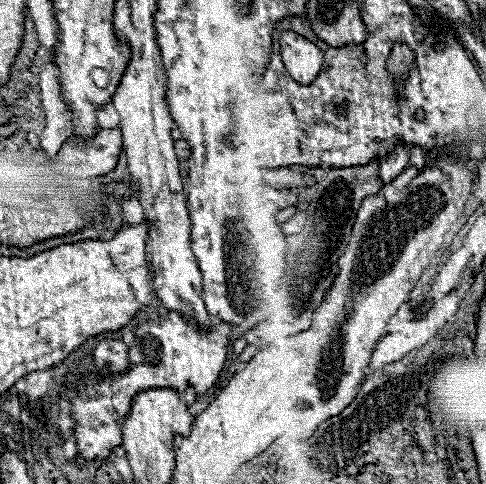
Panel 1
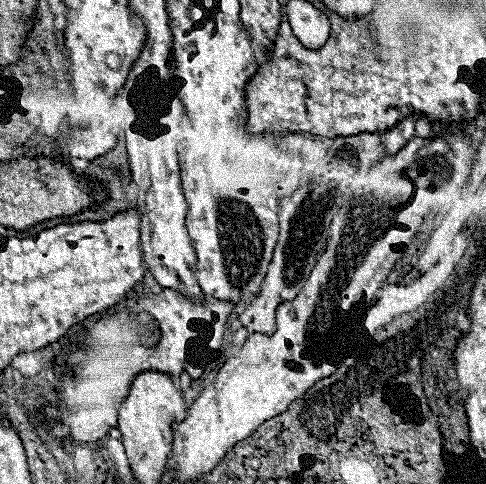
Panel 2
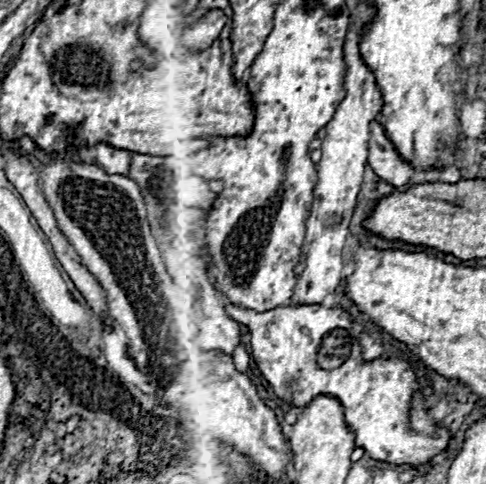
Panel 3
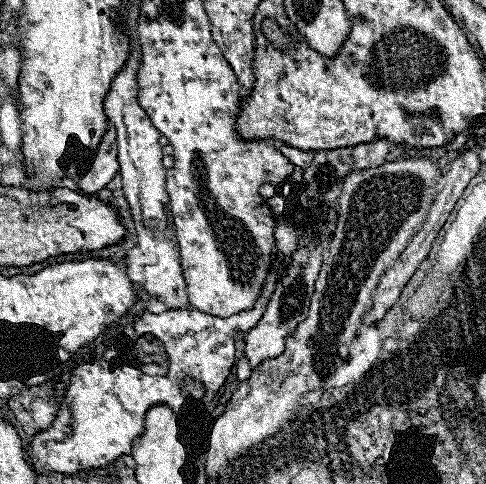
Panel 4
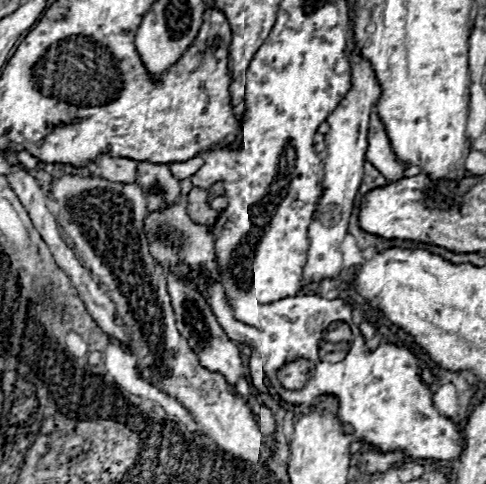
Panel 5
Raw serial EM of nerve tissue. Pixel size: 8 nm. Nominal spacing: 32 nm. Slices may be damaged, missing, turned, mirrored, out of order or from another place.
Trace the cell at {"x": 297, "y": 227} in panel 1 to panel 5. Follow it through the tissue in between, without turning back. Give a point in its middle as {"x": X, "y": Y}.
{"x": 198, "y": 209}

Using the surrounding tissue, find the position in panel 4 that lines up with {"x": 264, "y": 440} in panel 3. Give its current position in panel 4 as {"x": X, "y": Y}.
{"x": 221, "y": 447}

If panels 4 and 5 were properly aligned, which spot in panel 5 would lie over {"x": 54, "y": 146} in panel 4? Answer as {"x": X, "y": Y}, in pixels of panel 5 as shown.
{"x": 432, "y": 133}

